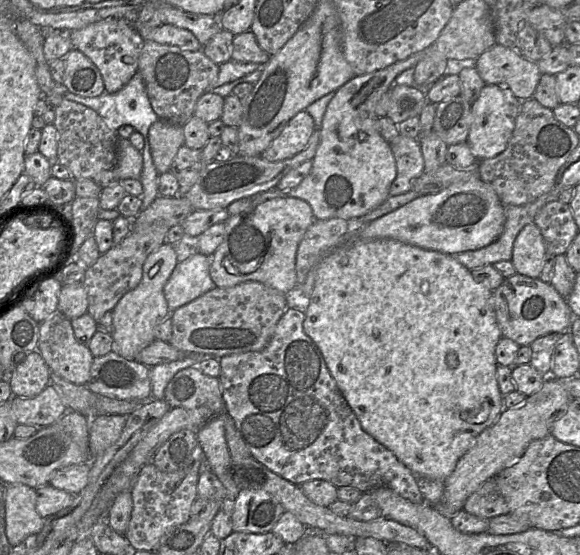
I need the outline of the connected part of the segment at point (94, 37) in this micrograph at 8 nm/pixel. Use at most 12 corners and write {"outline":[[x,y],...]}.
{"outline":[[123,18],[70,31],[107,93],[138,70],[144,40]]}

